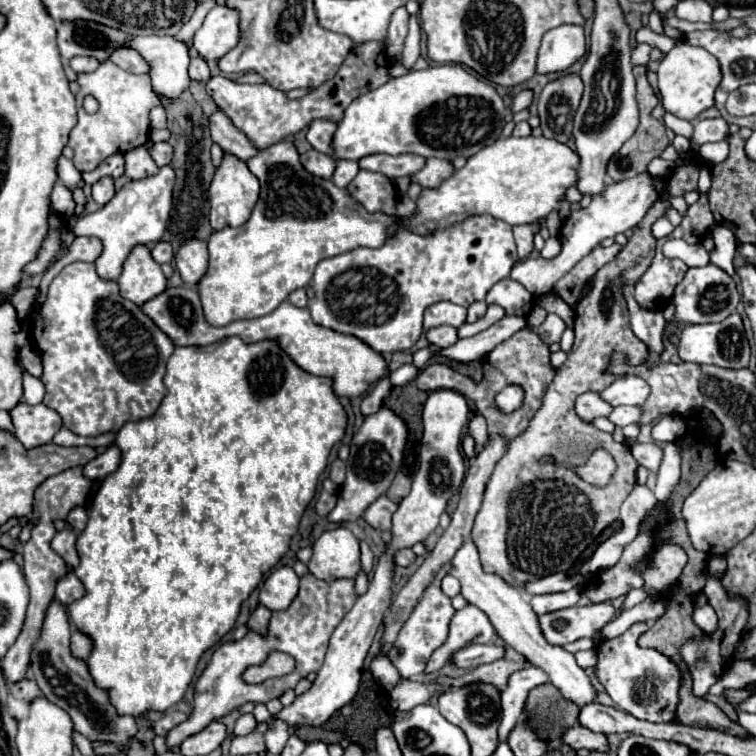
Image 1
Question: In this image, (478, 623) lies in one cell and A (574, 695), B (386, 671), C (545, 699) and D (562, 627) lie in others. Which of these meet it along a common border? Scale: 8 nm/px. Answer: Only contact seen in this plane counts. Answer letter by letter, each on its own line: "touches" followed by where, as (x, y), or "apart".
A: touches (486, 616)
B: apart
C: apart
D: apart

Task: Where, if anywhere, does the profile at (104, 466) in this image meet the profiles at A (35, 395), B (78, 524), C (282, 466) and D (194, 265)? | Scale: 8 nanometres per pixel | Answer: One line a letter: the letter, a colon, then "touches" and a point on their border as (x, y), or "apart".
A: apart
B: apart
C: touches (117, 466)
D: apart

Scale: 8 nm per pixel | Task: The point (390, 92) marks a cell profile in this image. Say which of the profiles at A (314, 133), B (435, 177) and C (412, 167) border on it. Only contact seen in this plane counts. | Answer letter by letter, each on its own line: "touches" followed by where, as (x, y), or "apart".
A: touches (331, 138)
B: touches (438, 159)
C: touches (394, 155)

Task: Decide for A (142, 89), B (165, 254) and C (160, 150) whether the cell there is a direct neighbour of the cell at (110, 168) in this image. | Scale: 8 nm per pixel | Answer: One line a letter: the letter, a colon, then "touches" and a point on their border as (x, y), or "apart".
A: touches (100, 162)
B: apart
C: apart

